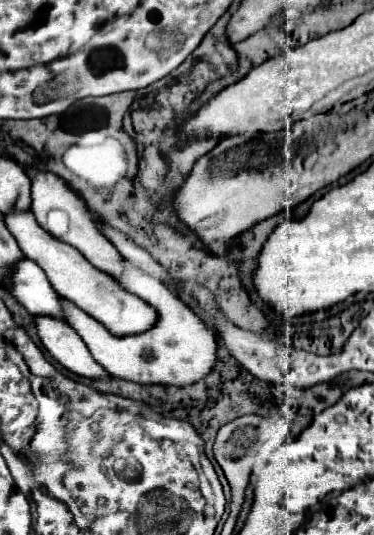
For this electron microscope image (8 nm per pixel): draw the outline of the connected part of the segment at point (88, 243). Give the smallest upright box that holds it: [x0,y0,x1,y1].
[31,172,121,274]

